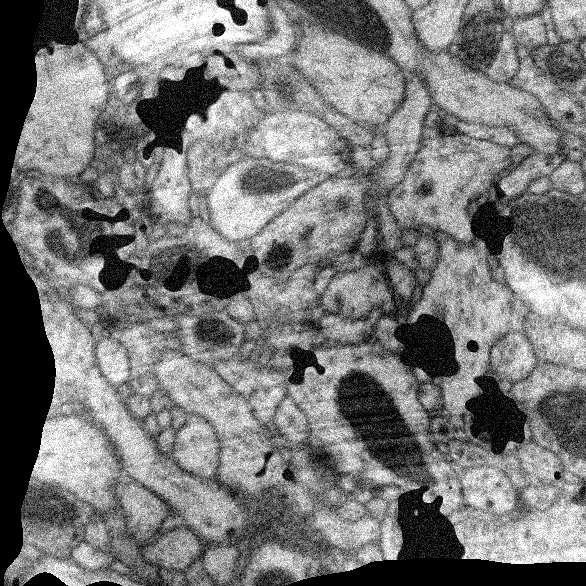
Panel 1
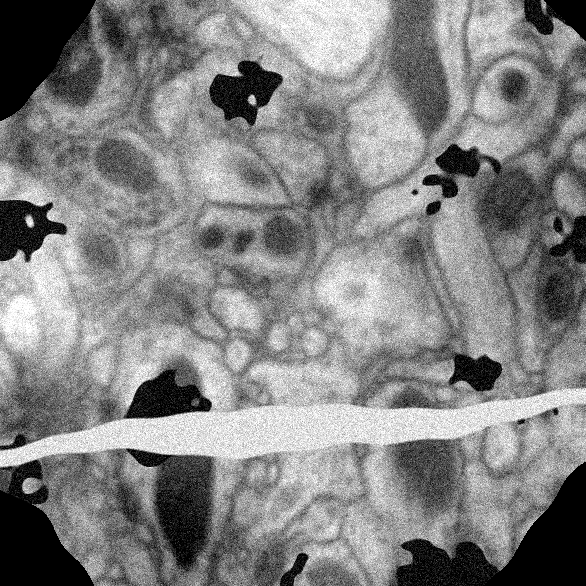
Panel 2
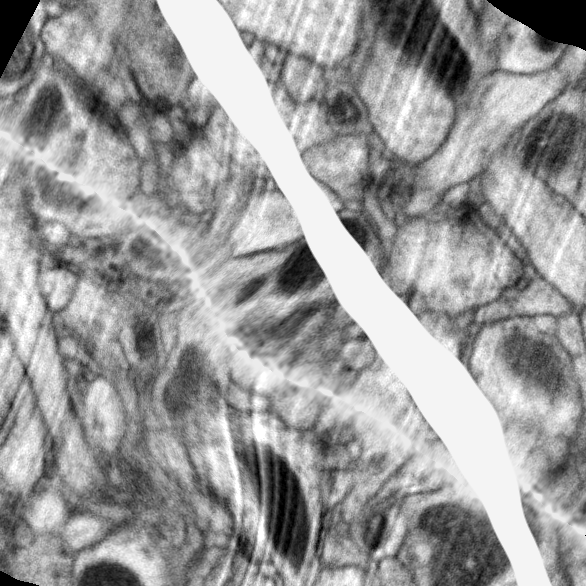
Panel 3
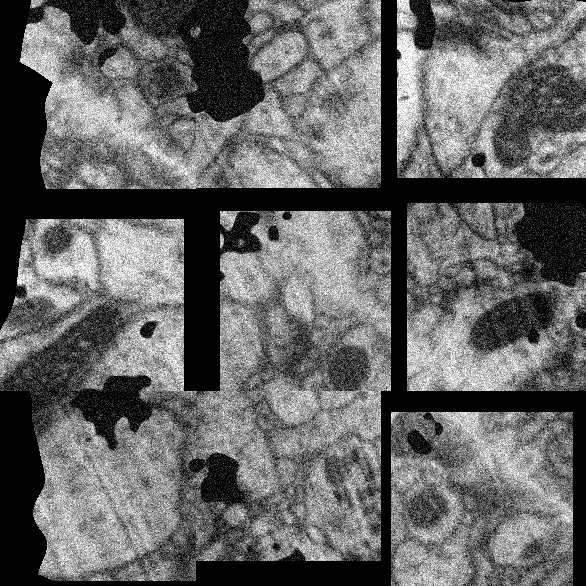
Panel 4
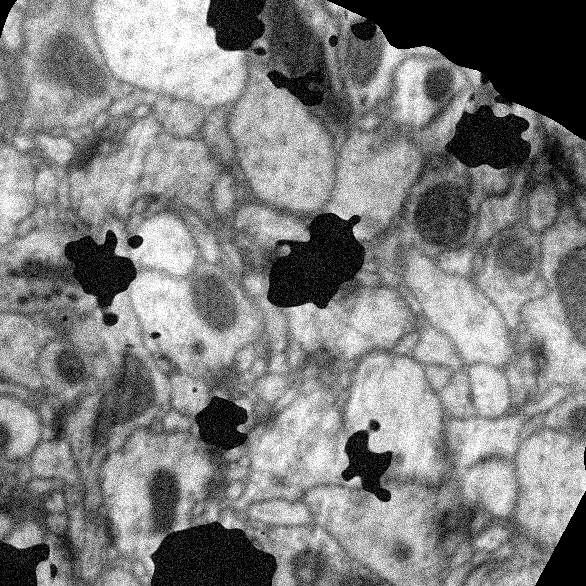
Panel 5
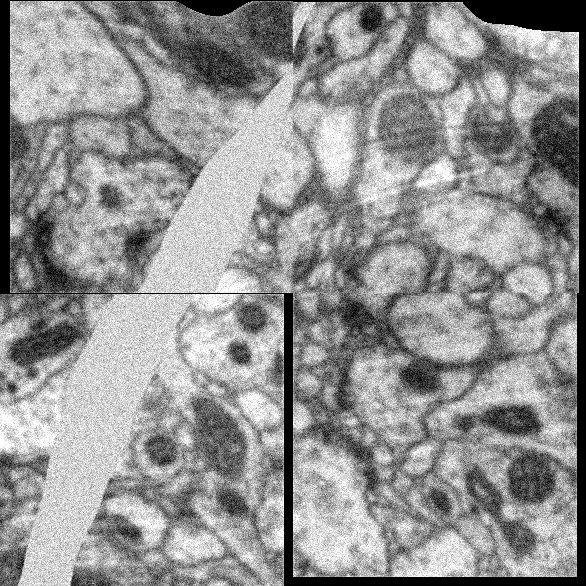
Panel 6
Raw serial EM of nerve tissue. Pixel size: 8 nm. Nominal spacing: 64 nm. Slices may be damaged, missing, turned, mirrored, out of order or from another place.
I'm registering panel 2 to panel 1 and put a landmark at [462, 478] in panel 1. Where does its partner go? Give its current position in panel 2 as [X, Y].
[211, 585]

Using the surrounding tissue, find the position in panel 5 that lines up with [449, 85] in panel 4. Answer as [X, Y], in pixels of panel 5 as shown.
[392, 524]

